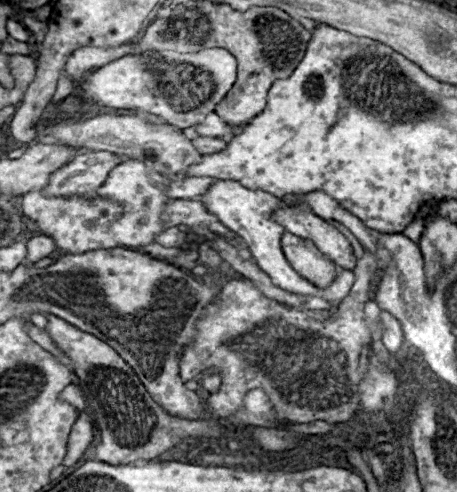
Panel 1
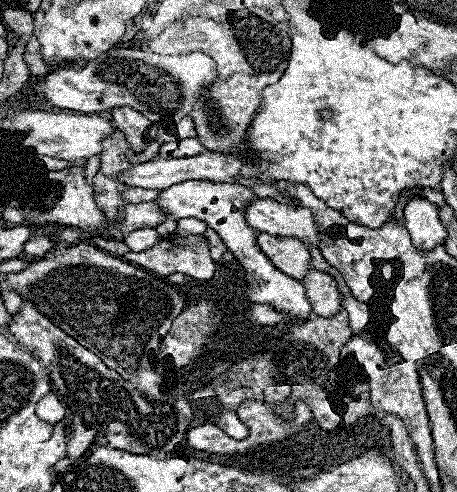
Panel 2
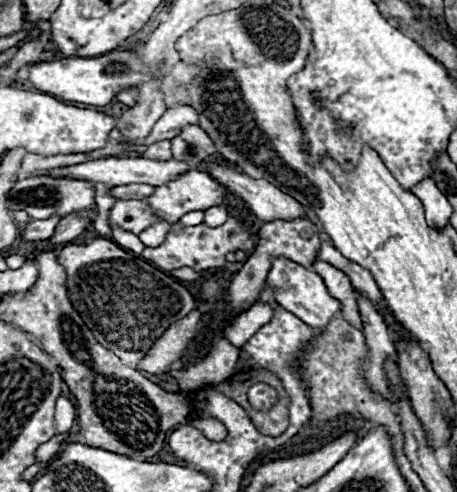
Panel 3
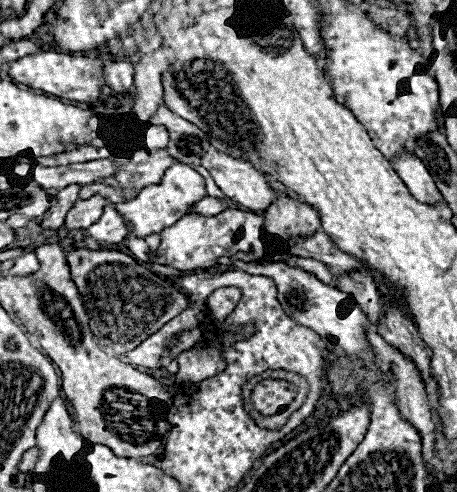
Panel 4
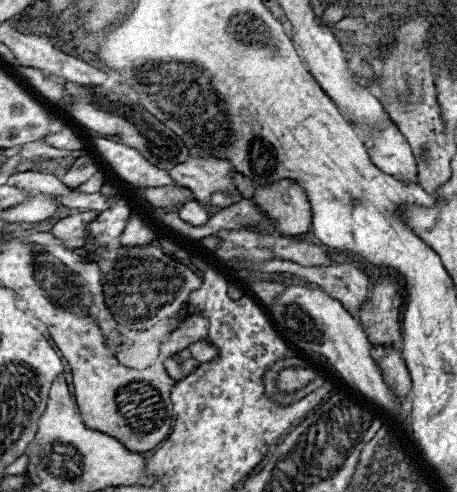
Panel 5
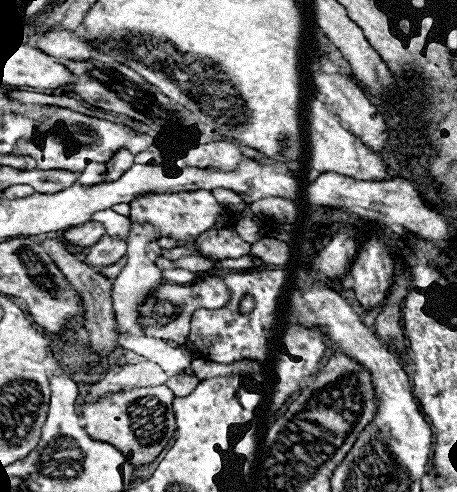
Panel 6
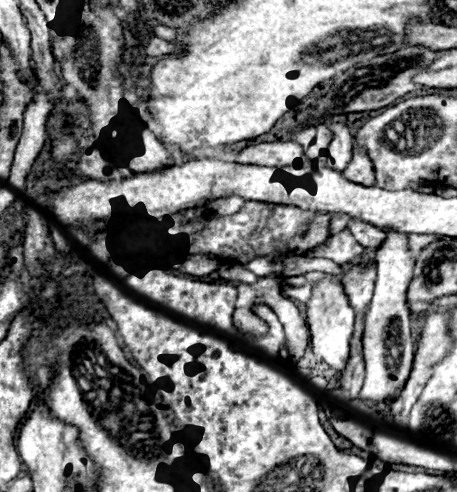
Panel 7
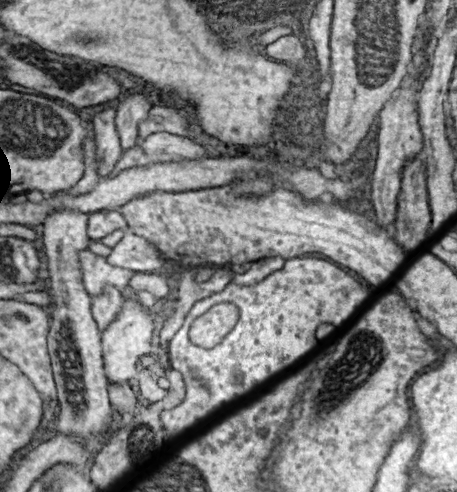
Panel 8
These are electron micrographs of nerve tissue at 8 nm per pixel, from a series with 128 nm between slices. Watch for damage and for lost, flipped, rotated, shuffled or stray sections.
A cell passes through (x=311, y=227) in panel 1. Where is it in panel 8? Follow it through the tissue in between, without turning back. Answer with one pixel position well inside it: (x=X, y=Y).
(x=162, y=147)

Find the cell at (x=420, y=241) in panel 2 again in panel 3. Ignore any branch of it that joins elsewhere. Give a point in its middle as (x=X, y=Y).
(x=438, y=209)

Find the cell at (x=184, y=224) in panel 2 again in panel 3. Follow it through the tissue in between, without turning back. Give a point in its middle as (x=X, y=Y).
(x=215, y=216)

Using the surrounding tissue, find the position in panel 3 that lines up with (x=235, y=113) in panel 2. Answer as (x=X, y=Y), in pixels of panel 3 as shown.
(x=252, y=108)

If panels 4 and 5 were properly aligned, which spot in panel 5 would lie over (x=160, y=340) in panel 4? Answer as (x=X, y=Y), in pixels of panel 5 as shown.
(x=176, y=325)

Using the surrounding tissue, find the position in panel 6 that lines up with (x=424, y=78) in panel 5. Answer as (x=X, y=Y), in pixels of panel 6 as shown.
(x=412, y=69)

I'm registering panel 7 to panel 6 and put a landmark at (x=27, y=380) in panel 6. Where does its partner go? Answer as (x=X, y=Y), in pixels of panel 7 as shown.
(x=431, y=397)

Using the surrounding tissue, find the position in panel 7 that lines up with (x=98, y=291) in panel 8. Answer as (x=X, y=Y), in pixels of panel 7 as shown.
(x=361, y=291)

